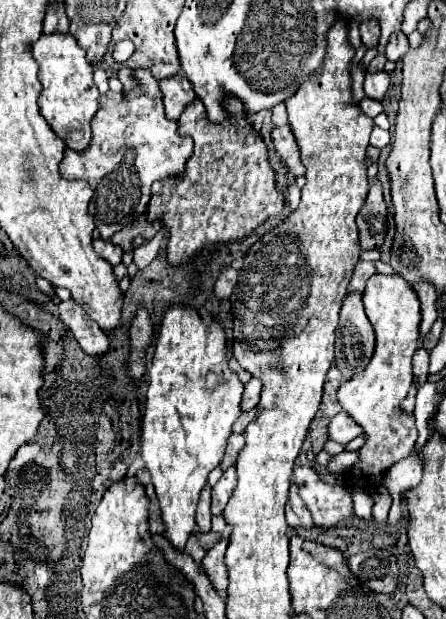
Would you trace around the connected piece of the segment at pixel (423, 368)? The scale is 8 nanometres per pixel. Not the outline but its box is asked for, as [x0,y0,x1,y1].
[412,347,430,389]

